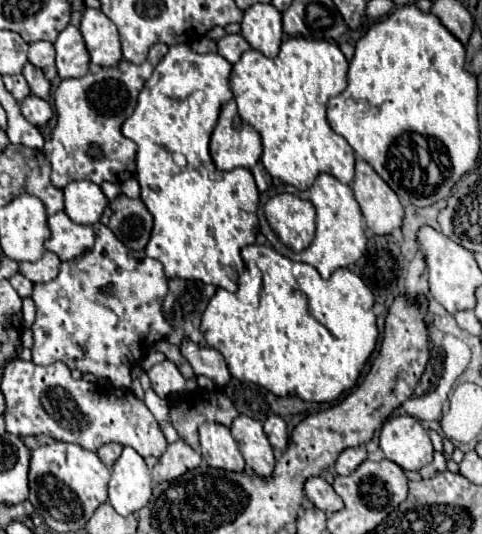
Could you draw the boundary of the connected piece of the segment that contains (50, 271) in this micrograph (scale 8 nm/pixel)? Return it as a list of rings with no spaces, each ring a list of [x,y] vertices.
[[[45,250],[45,254],[37,262],[19,262],[19,272],[33,284],[39,284],[39,282],[51,282],[59,274],[59,266],[61,260],[53,252]]]

